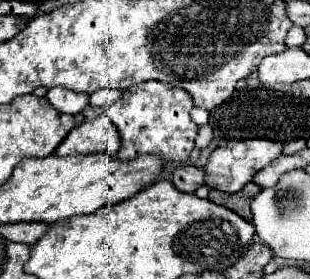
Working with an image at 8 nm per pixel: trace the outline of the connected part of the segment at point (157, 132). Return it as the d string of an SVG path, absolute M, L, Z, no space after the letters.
M148 81L144 85L126 89L118 103L104 109L120 133L120 151L116 157L120 161L132 161L140 155L156 155L170 165L186 163L198 135L198 125L190 119L192 107L194 103L190 93L168 83Z

